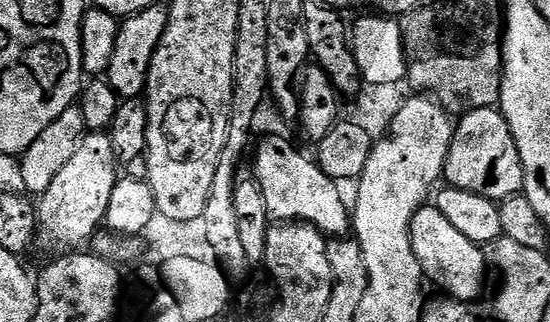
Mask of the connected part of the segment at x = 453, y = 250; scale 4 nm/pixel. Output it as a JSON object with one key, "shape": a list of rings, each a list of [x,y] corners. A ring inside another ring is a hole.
{"shape":[[[425,205],[412,222],[412,248],[424,270],[425,280],[437,283],[441,292],[461,303],[479,300],[484,291],[484,255],[474,241],[462,237],[434,205]]]}

